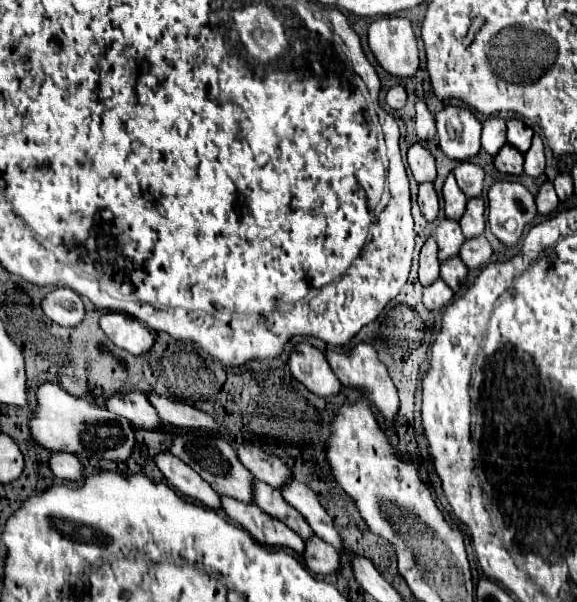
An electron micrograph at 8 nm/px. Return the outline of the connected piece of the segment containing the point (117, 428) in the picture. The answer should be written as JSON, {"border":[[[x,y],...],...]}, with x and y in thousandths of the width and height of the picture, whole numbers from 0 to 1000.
{"border":[[[90,635],[73,638],[66,645],[66,678],[59,684],[59,694],[52,698],[52,711],[55,711],[55,728],[62,731],[62,738],[69,738],[83,748],[94,748],[94,751],[125,751],[142,761],[166,757],[166,761],[180,761],[180,764],[222,764],[232,751],[232,741],[236,741],[232,711],[218,694],[194,688],[184,678],[166,674],[163,668],[132,661]]]}

